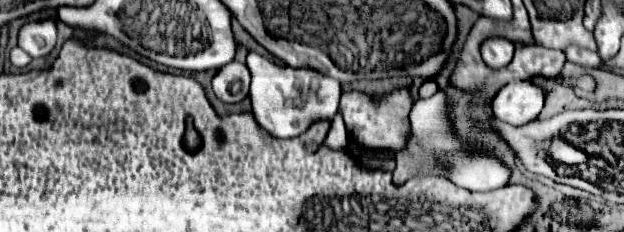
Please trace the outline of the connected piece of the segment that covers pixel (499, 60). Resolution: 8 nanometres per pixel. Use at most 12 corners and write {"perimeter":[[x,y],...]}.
{"perimeter":[[487,39],[481,45],[485,65],[495,71],[511,63],[511,41]]}

